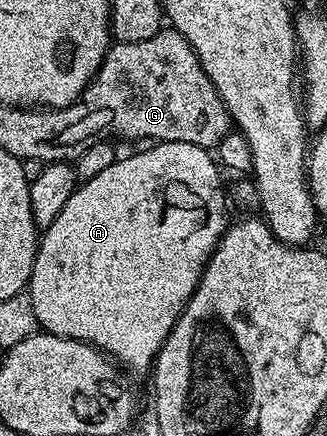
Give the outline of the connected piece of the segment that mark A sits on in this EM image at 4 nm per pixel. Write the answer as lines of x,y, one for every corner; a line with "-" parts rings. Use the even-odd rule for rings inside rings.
168,140
152,143
144,148
147,148
144,152
135,152
132,156
120,155
113,162
113,166
101,170
101,174
82,181
76,187
69,202
65,202
64,208
61,209
61,214
53,218
50,226
42,229
29,285
33,313
36,314
36,320
42,331
52,332
54,336
67,336
71,340
83,340
86,344
110,354
124,369
132,368
135,372
143,372
146,368
148,371
154,365
161,346
173,330
176,318
182,314
189,298
195,293
199,278
203,275
203,267
229,227
229,219
227,220
229,200
226,195
223,197
223,184
219,181
221,168
216,157
208,149
193,146
189,142

